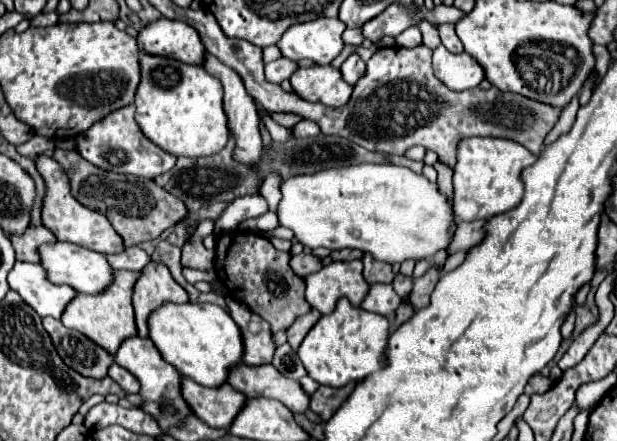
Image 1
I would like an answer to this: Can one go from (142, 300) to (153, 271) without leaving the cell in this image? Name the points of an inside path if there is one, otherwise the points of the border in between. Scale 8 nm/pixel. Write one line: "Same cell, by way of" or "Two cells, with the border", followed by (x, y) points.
Same cell, by way of (150, 300)

